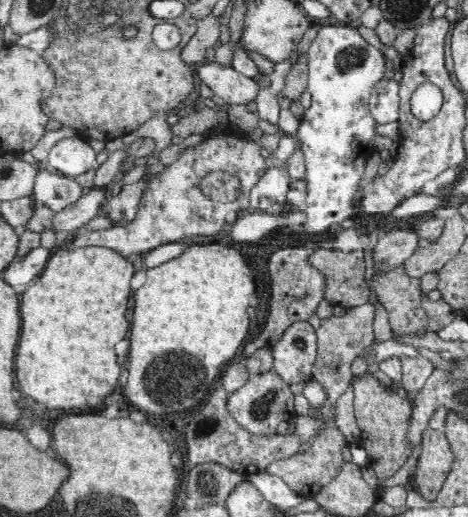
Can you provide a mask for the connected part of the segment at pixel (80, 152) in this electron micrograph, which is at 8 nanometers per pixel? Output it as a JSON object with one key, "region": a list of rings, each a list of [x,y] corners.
{"region":[[[83,136],[65,137],[55,143],[47,156],[52,171],[72,179],[98,166],[100,157]]]}

